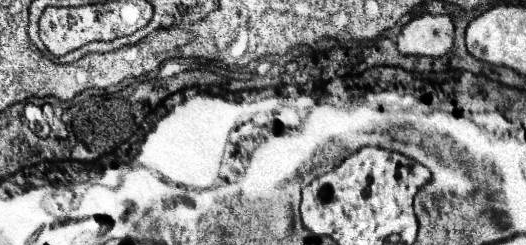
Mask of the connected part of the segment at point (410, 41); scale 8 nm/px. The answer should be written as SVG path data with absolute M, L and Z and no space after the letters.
M416 16L402 26L396 44L402 54L444 56L454 46L454 24L450 16Z

